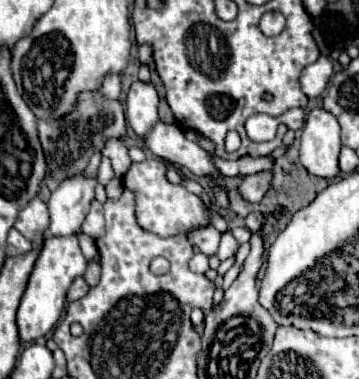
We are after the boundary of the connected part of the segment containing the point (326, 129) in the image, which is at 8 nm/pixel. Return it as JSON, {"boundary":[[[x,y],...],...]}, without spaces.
{"boundary":[[[322,107],[308,113],[302,141],[300,141],[300,163],[304,169],[320,179],[336,179],[340,175],[340,125]]]}

